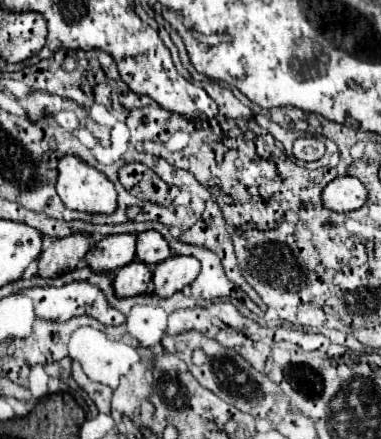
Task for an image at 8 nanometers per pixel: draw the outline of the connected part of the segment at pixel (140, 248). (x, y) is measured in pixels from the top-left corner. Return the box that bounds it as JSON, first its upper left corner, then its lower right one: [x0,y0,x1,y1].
[137,230,171,264]

